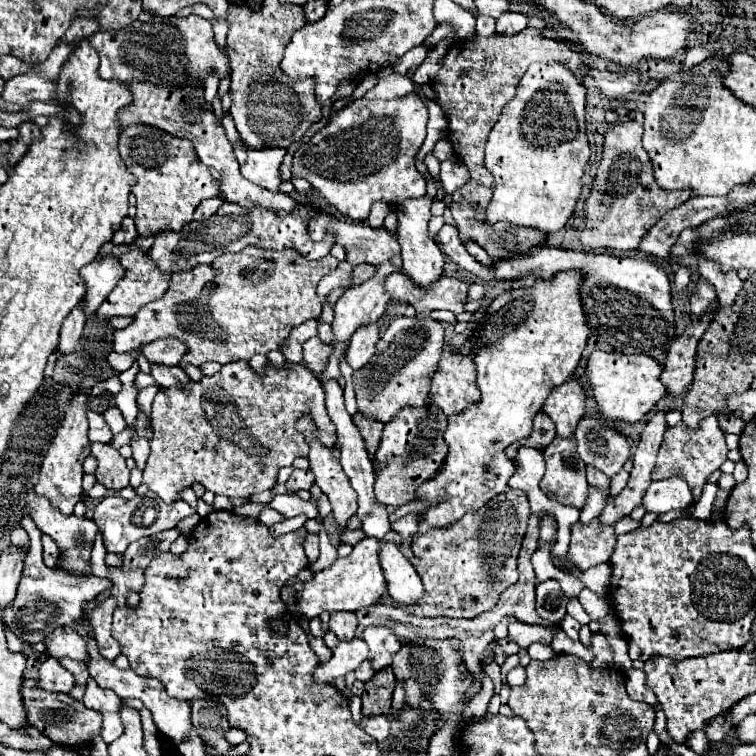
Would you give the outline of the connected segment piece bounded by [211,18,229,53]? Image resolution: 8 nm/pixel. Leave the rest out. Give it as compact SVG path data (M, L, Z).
M212 19L213 31L215 35L215 40L221 49L225 50L226 37L229 30L228 24L224 19Z

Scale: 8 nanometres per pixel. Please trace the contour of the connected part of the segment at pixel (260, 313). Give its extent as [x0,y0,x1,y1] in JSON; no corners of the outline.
[111,247,339,369]

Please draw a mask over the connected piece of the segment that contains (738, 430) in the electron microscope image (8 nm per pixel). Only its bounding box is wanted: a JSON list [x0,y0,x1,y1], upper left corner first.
[718,415,746,436]

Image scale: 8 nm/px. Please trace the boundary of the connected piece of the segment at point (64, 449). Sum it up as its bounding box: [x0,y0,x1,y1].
[35,395,109,515]

